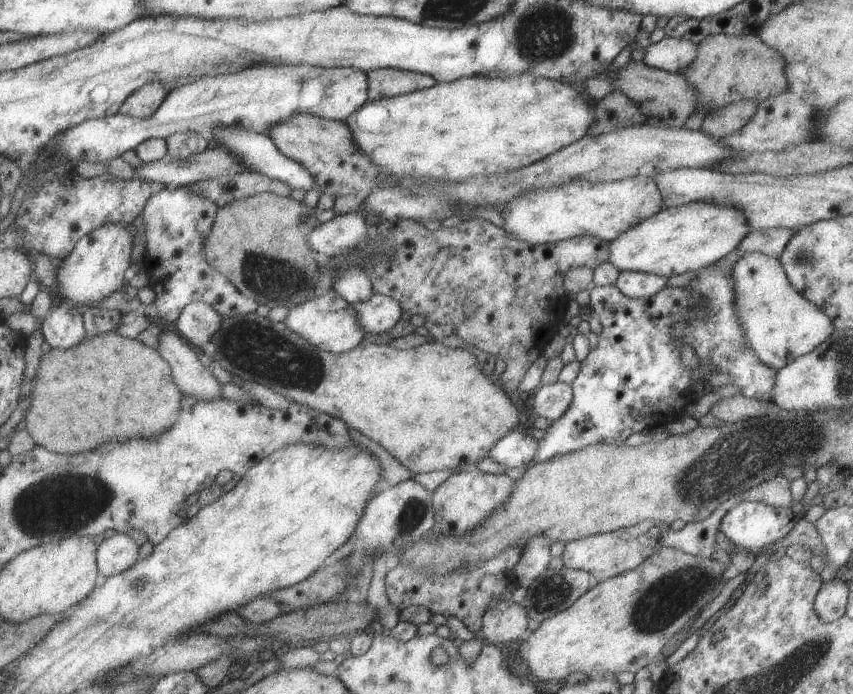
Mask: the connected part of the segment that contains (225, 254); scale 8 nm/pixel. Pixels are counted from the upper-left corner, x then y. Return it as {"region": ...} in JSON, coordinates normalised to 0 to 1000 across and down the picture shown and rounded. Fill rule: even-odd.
{"region":[[[306,278],[298,280],[293,284],[287,284],[286,287],[275,287],[263,298],[254,303],[249,327],[246,329],[246,337],[242,341],[239,357],[242,365],[242,376],[252,388],[258,392],[268,406],[273,408],[273,412],[290,429],[297,429],[301,438],[313,438],[315,444],[322,441],[318,435],[327,435],[332,432],[332,439],[336,442],[355,438],[359,432],[362,432],[372,425],[368,425],[367,418],[372,415],[370,406],[374,398],[375,385],[375,369],[366,359],[366,354],[360,349],[360,339],[370,329],[374,318],[369,316],[369,308],[373,303],[370,298],[360,298],[358,291],[347,290],[341,284],[325,282],[320,278]]]}

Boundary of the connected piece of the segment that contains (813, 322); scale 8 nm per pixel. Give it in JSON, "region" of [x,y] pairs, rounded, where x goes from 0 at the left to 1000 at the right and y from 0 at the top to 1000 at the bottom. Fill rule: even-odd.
{"region":[[[873,365],[858,385],[859,444],[875,494],[897,527],[913,535],[979,477],[967,451],[934,421],[912,372]]]}

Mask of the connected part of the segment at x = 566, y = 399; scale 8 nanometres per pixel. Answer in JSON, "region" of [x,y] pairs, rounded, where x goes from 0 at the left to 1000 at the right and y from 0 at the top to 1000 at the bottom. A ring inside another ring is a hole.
{"region":[[[655,549],[631,558],[625,566],[627,571],[623,571],[624,591],[630,601],[637,601],[644,607],[651,607],[659,599],[671,573],[668,555]]]}

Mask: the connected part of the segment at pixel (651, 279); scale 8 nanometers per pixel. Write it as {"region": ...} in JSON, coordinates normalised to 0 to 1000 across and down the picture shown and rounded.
{"region":[[[732,389],[726,390],[719,412],[737,429],[760,431],[783,412],[783,401],[751,390]]]}

